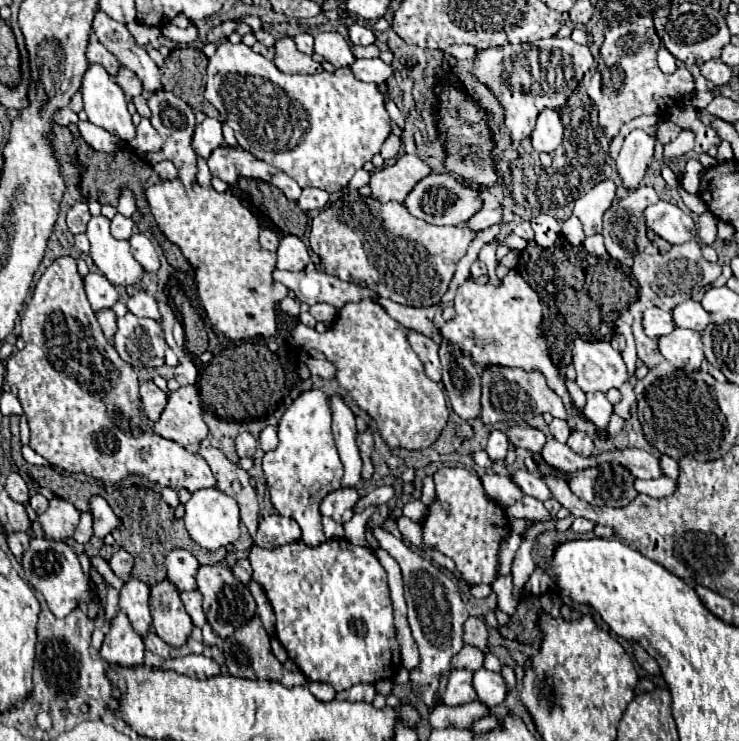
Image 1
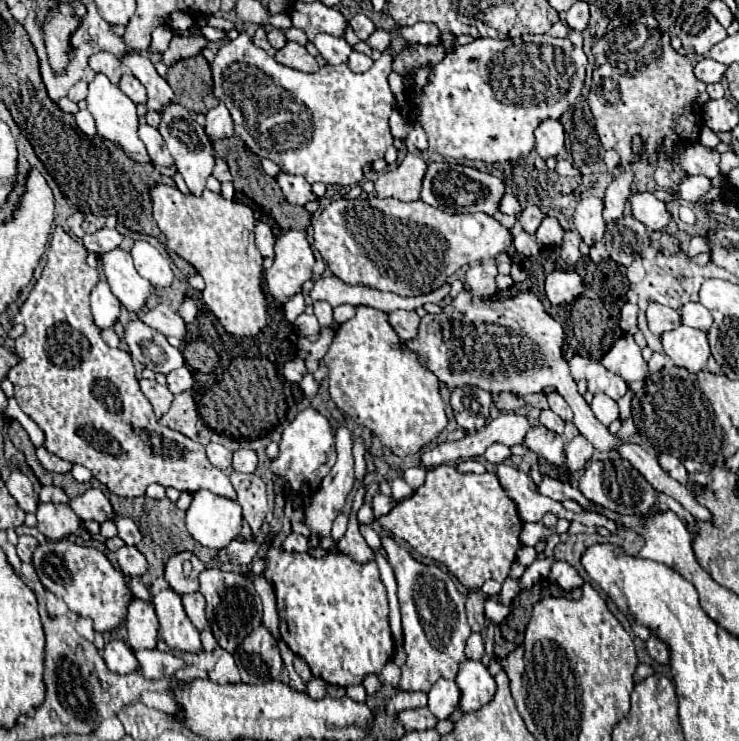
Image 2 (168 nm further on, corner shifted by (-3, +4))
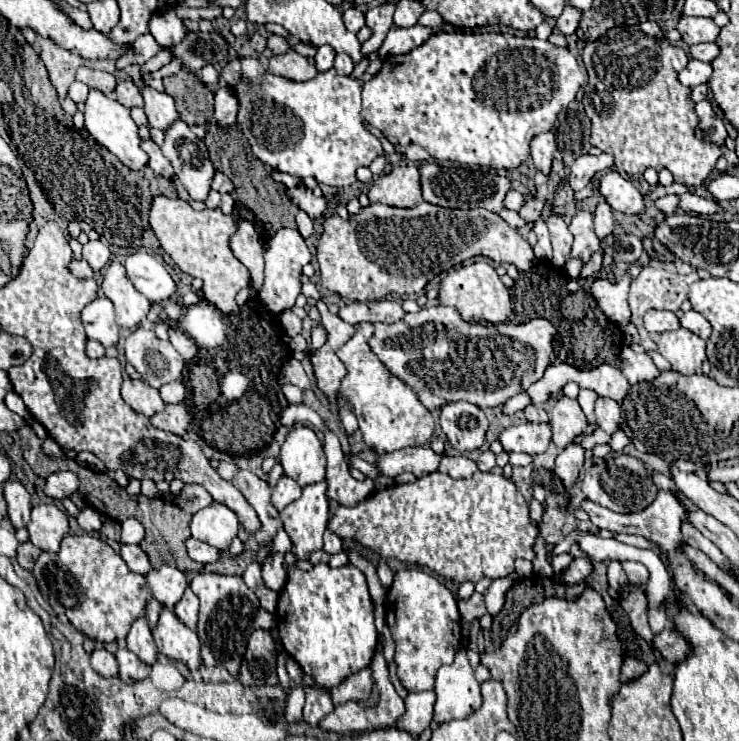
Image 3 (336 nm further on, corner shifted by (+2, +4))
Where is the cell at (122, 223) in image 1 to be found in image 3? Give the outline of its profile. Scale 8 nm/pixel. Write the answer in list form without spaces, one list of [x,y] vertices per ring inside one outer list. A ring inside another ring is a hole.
[[[88,240],[84,244],[82,256],[90,262],[92,270],[100,270],[110,262],[110,250],[102,240]]]

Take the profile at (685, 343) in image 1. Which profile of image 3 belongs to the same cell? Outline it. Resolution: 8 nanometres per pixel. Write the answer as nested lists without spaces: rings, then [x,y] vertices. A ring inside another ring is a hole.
[[[686,328],[662,332],[658,352],[672,364],[672,370],[680,374],[696,374],[706,360],[706,342]]]

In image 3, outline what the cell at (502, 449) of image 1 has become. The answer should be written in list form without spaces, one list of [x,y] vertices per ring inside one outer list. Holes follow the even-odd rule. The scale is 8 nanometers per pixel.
[[[484,450],[482,454],[480,454],[480,458],[478,458],[478,468],[482,470],[482,472],[488,472],[488,470],[492,470],[494,466],[496,466],[496,456],[494,456],[494,452],[492,450]]]

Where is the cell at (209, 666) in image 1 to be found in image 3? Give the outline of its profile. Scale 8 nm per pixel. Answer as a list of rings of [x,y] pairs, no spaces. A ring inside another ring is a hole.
[[[120,648],[116,652],[116,660],[118,660],[118,666],[120,666],[120,678],[124,682],[136,682],[136,680],[144,680],[150,676],[150,670],[152,666],[142,662],[134,652],[130,652],[128,648]]]

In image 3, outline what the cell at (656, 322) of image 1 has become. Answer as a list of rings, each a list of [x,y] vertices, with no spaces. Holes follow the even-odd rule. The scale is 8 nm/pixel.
[[[648,310],[644,314],[644,326],[648,332],[666,332],[680,328],[678,316],[668,310]]]

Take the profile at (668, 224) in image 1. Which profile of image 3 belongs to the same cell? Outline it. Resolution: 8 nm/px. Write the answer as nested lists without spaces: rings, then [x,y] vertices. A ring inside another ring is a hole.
[[[608,170],[600,176],[600,194],[608,200],[614,212],[622,212],[626,216],[642,216],[646,212],[640,188],[632,180],[624,180],[614,170]]]

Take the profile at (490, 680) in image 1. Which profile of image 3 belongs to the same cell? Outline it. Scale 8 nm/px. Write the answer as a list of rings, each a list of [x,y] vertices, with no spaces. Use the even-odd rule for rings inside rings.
[[[466,648],[456,654],[456,660],[442,666],[436,674],[436,704],[434,720],[450,722],[454,718],[466,718],[478,706],[482,706],[480,682],[474,678],[474,670],[468,662]]]

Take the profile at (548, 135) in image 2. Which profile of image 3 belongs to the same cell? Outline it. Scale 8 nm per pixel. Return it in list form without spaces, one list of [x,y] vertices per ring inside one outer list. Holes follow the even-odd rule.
[[[554,132],[538,134],[538,136],[534,136],[534,140],[530,142],[530,154],[532,154],[534,166],[536,166],[538,170],[542,170],[544,174],[550,172],[554,152],[556,152],[556,138],[554,138]]]

